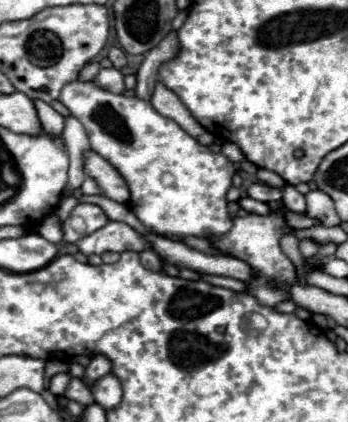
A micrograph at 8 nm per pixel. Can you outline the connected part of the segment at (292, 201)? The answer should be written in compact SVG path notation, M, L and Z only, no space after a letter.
M285 186L283 188L283 204L285 208L297 212L297 214L303 214L305 212L305 196L299 194L295 190L295 186Z

